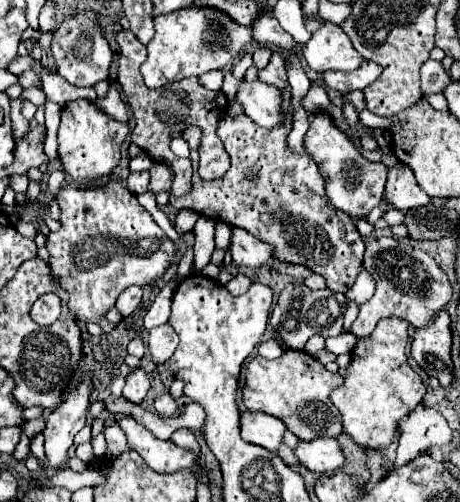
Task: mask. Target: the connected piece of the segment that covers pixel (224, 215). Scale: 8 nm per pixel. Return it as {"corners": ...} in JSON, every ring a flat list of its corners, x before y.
{"corners":[[286,85,282,89,282,113,284,113,284,123,274,127,274,129,266,129,256,125,250,117,246,115,238,115,232,117,228,113,224,113,218,121,216,127,216,135,220,137,226,153,230,155,230,163,232,167,226,171,226,175,222,175,220,179,214,181,204,181,198,175,198,145,200,145,200,129,186,125,182,129,182,139,190,145,190,161,192,161,192,191,188,195,182,195,178,199,172,197,172,179,174,173,168,165,154,165,150,169,150,185,148,191,158,195,162,191,170,193,170,205,176,209,192,209,198,215,204,215,212,221,224,221,228,225,234,227,242,227,248,229,248,233,252,233,256,239,266,241,274,247,274,257,292,265,304,265,308,269,312,269,314,273,322,275,326,279,326,287,334,293,348,293,356,281,356,275,360,273,360,257,364,257,364,241,360,237,360,233,354,227,354,221,340,209,336,209,326,193,324,193,324,177,320,175,318,167,314,165,314,161,306,155,294,153,290,151,290,147,286,145,286,137,292,131,292,119,294,119,294,107,292,107,292,91,290,85]]}

